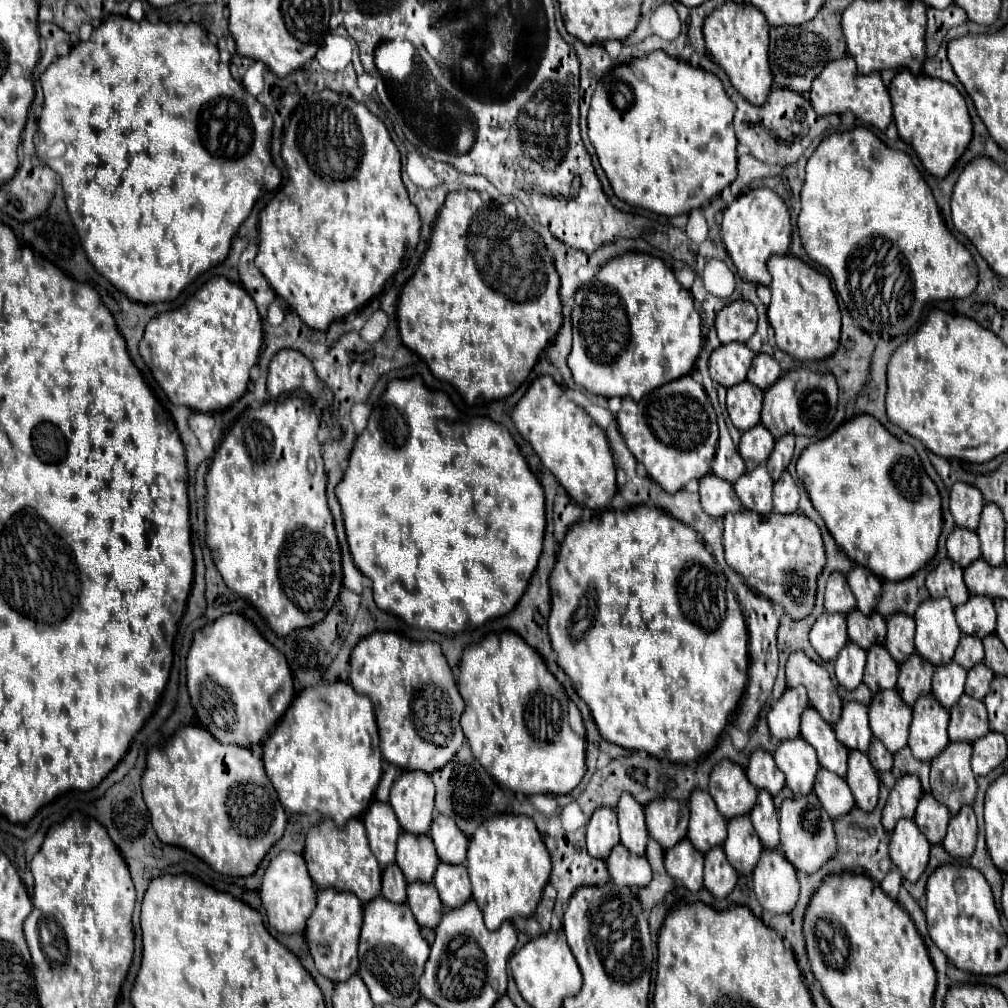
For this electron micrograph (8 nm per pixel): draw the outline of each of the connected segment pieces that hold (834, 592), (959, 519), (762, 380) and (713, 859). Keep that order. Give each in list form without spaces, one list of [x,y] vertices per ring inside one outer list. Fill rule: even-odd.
[[[833,573],[825,587],[825,609],[829,613],[849,613],[855,609],[855,597],[843,573]]]
[[[955,483],[949,493],[949,509],[957,527],[975,531],[983,509],[981,491],[969,483]]]
[[[757,353],[753,357],[753,365],[747,373],[747,381],[757,385],[759,389],[767,389],[769,385],[773,385],[773,381],[777,381],[779,375],[781,375],[779,363],[767,353]]]
[[[713,847],[704,857],[703,886],[709,889],[717,899],[723,899],[731,893],[737,883],[737,871],[727,861],[723,847]]]

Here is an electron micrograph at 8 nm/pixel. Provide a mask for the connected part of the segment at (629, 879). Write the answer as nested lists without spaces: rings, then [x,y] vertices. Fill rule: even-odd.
[[[621,843],[605,859],[609,875],[619,887],[645,887],[651,881],[651,867],[645,857],[631,855]]]

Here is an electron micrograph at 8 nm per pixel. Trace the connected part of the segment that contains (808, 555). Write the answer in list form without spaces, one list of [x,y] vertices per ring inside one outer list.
[[[749,509],[727,513],[723,529],[723,545],[727,563],[745,579],[757,593],[779,601],[791,617],[805,617],[811,613],[817,591],[817,575],[825,565],[825,549],[819,527],[805,515],[777,515],[761,517]]]

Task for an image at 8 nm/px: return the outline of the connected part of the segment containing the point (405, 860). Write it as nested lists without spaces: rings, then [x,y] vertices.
[[[401,833],[397,841],[397,865],[401,867],[407,883],[431,883],[437,861],[439,857],[433,849],[433,841],[429,835]]]

